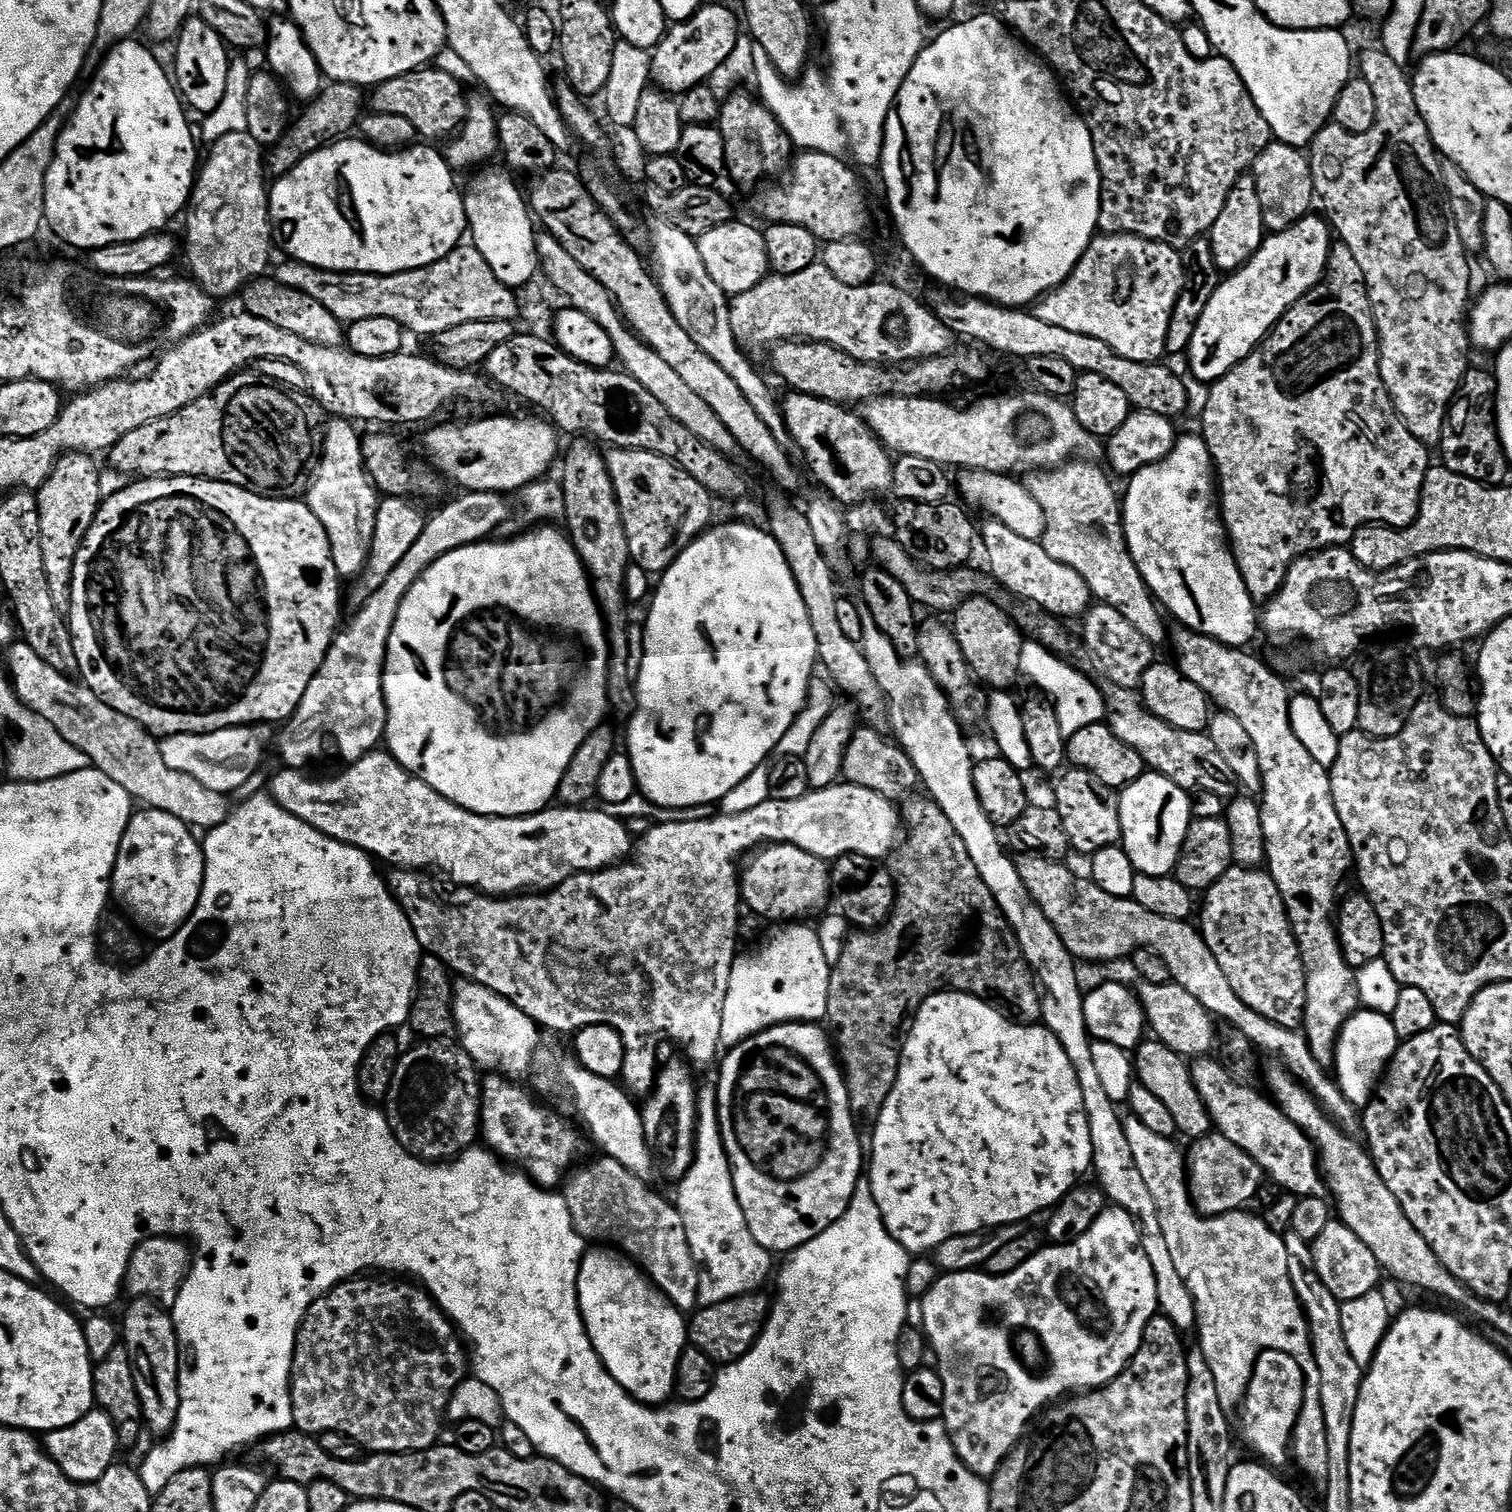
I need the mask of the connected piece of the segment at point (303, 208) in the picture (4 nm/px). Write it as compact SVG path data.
M341 138L324 148L319 148L314 154L310 154L302 162L295 166L282 177L279 177L271 185L268 194L268 209L272 219L272 238L277 249L284 251L285 257L297 260L303 264L309 264L322 270L331 272L369 272L370 274L398 274L406 270L418 270L446 258L455 248L461 247L463 238L466 236L468 228L466 210L464 209L464 197L461 189L456 189L456 180L454 169L448 163L445 155L435 152L435 147L424 146L428 148L416 148L417 146L408 146L403 150L385 150L368 143L363 138Z

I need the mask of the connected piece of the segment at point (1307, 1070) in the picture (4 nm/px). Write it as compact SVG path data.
M1033 854L1017 855L1015 862L1026 890L1032 895L1032 901L1039 906L1042 914L1050 922L1050 926L1054 926L1054 930L1061 936L1066 950L1077 961L1120 960L1123 956L1124 959L1131 957L1137 948L1154 950L1166 962L1166 967L1170 969L1171 983L1182 986L1182 990L1190 990L1190 994L1194 994L1194 998L1198 998L1198 1002L1202 1002L1202 1006L1206 1006L1208 1013L1217 1021L1242 1030L1242 1034L1246 1034L1246 1038L1250 1038L1253 1048L1261 1053L1269 1052L1270 1055L1277 1056L1280 1059L1277 1061L1316 1097L1321 1108L1340 1125L1340 1129L1345 1134L1356 1134L1361 1131L1361 1113L1348 1101L1346 1094L1342 1094L1339 1084L1330 1075L1329 1069L1323 1068L1318 1062L1318 1058L1314 1058L1303 1031L1278 1026L1278 1022L1270 1022L1270 1018L1262 1018L1262 1014L1258 1014L1258 1010L1250 1010L1250 1006L1246 1006L1246 1002L1242 1002L1242 998L1238 998L1237 992L1230 986L1230 981L1226 979L1226 973L1222 971L1222 966L1218 966L1218 958L1214 958L1214 954L1210 954L1210 946L1206 946L1204 935L1195 923L1174 918L1162 918L1162 914L1154 914L1154 910L1146 910L1146 906L1142 906L1131 898L1114 898L1114 894L1106 894L1106 890L1099 888L1092 879L1084 877L1083 880L1082 877L1075 876L1067 868L1067 863L1047 860Z

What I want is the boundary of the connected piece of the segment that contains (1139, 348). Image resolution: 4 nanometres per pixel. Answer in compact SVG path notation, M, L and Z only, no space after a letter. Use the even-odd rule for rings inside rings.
M1100 234L1093 239L1069 276L1036 301L1034 311L1038 318L1042 318L1042 322L1050 322L1050 326L1063 326L1065 330L1090 334L1090 338L1106 342L1110 350L1122 358L1130 358L1130 362L1155 364L1165 355L1166 330L1185 283L1184 263L1177 249L1160 244L1157 240L1144 240L1141 236L1131 234Z

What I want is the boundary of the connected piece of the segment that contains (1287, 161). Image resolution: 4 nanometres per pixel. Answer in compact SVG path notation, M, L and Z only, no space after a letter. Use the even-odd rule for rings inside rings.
M1274 140L1255 160L1252 175L1267 231L1273 233L1288 229L1311 211L1315 179L1307 155L1301 149Z

